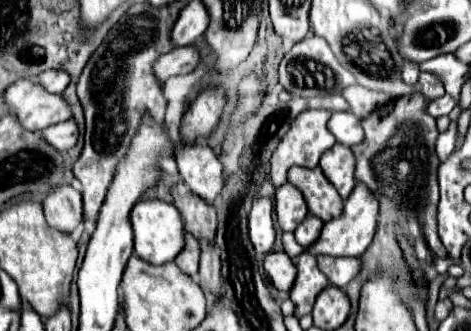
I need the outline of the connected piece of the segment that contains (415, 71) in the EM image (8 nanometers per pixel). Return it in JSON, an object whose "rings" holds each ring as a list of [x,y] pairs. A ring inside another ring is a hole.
{"rings":[[[406,62],[406,64],[402,66],[402,76],[400,76],[400,78],[402,78],[406,84],[416,84],[418,74],[420,74],[420,66]]]}

